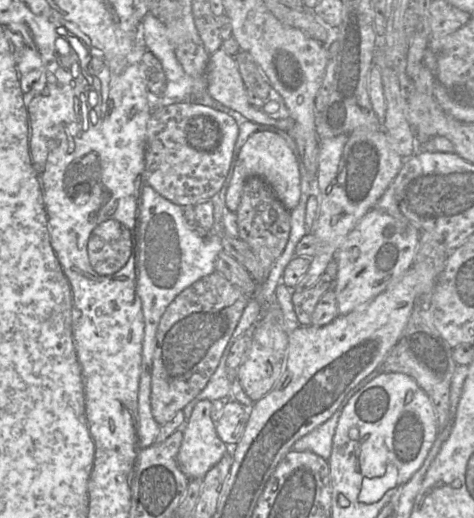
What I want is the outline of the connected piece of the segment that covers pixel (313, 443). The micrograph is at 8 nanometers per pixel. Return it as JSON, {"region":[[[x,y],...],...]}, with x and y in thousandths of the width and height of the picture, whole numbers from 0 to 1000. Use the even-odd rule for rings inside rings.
{"region":[[[719,784],[707,797],[684,817],[667,824],[654,836],[627,849],[616,867],[622,871],[654,871],[686,888],[698,878],[703,842],[722,797]]]}

